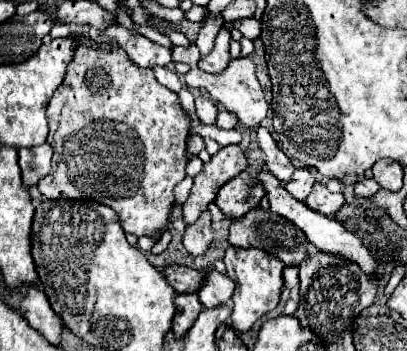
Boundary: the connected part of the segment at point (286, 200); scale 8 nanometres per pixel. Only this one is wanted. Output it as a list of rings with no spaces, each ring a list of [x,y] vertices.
[[[268,170],[260,172],[258,178],[262,180],[262,186],[264,186],[264,190],[266,190],[266,196],[270,198],[270,210],[276,212],[276,214],[280,214],[280,216],[284,216],[284,218],[290,220],[294,226],[298,226],[298,228],[306,234],[306,238],[308,238],[318,250],[322,250],[322,252],[334,252],[334,254],[338,254],[338,256],[346,256],[348,260],[354,260],[356,264],[360,264],[364,272],[374,272],[374,258],[370,256],[370,252],[364,248],[364,244],[358,240],[358,236],[356,236],[354,232],[348,232],[348,230],[346,230],[340,222],[336,222],[334,218],[328,218],[328,216],[324,216],[324,214],[318,214],[318,212],[310,210],[306,204],[302,204],[302,202],[298,202],[296,198],[292,198],[292,194],[280,184],[278,178],[270,176]]]

